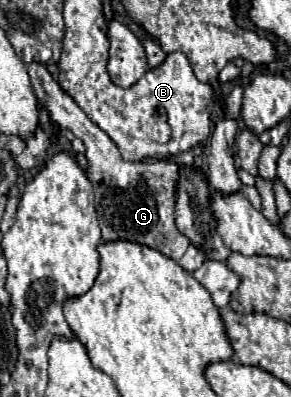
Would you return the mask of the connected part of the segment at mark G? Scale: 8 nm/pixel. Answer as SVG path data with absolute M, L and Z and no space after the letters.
M31 63L29 77L35 89L35 95L39 101L47 105L47 111L51 119L73 131L75 137L79 137L85 143L85 157L89 167L85 169L87 179L93 183L95 193L95 209L97 219L101 225L103 241L115 243L115 241L131 241L139 245L147 245L173 261L179 261L189 241L175 229L175 177L179 175L179 165L169 163L163 159L153 161L139 161L131 163L125 161L117 149L117 145L109 139L105 131L101 131L81 109L75 105L75 101L63 93L59 83L49 75L45 65Z

